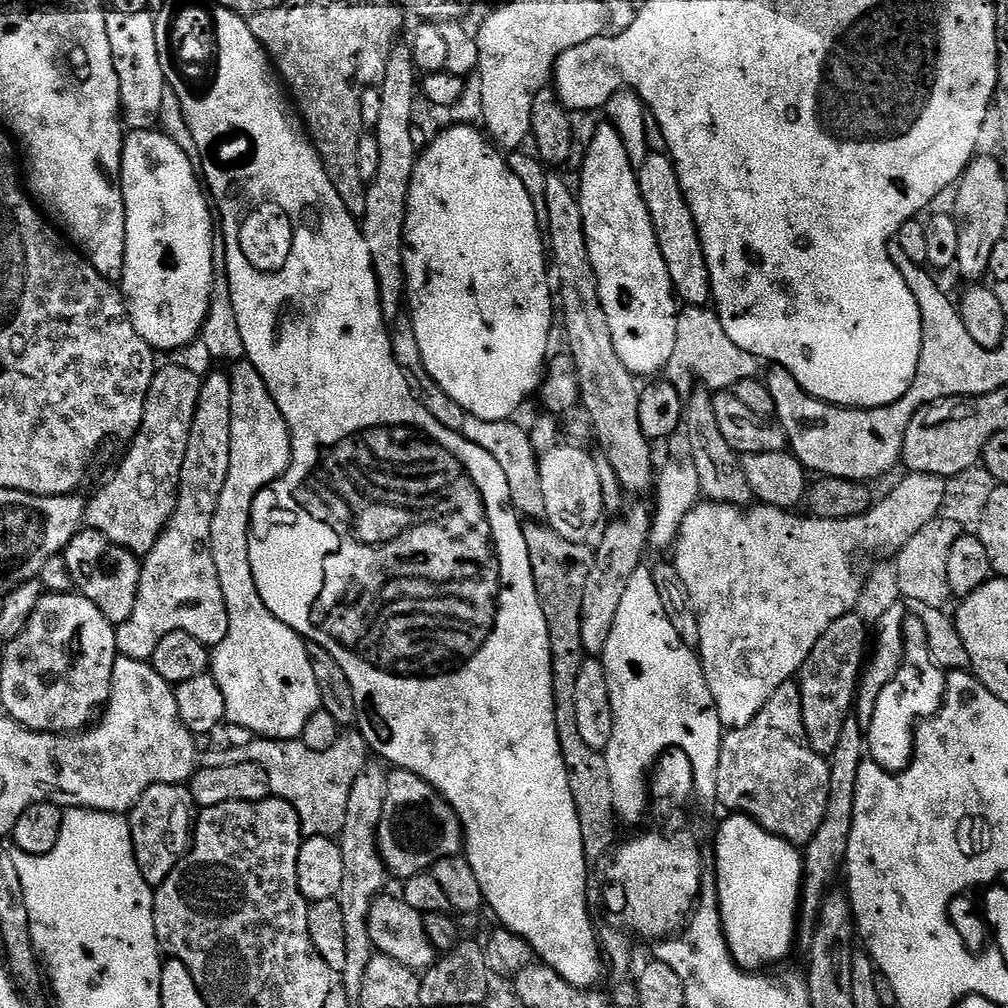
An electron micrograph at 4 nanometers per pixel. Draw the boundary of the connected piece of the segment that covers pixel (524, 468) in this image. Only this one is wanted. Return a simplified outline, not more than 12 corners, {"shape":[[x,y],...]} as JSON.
{"shape":[[468,415],[463,434],[506,474],[512,506],[546,517],[542,478],[528,480],[538,453],[515,419]]}

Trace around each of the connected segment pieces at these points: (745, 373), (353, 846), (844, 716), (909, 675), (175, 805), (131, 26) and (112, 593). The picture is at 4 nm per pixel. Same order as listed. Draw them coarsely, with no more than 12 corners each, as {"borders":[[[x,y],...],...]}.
{"borders":[[[708,306],[677,315],[664,371],[680,394],[735,389],[760,362]],[[387,769],[356,778],[338,835],[346,929],[342,987],[359,997],[374,955],[370,906],[387,868],[376,846]],[[856,612],[838,618],[800,667],[810,746],[832,757],[869,652]],[[902,622],[903,660],[879,692],[869,759],[912,765],[918,723],[939,712],[947,673],[926,624]],[[155,784],[127,813],[142,878],[166,882],[192,846],[191,787]],[[109,11],[122,120],[157,127],[166,81],[151,11]],[[91,530],[62,555],[112,625],[132,617],[141,557]]]}

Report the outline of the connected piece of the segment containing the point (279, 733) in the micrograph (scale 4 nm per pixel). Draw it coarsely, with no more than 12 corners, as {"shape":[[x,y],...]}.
{"shape":[[246,358],[210,526],[228,633],[210,674],[228,724],[299,740],[321,711],[304,637],[258,594],[254,498],[292,439]]}

